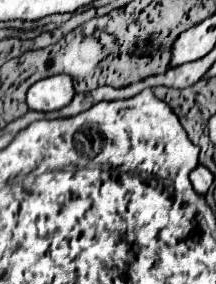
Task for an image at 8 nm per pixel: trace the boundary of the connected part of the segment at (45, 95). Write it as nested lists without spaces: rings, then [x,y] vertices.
[[[67,74],[49,76],[35,82],[27,90],[27,106],[31,110],[43,110],[43,112],[61,110],[65,104],[69,104],[73,94],[75,94],[73,82]]]

